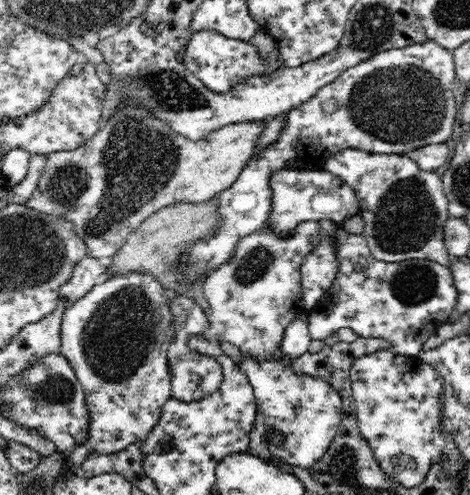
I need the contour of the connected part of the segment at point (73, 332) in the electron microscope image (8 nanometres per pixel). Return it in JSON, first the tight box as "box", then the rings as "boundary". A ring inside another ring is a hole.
{"box":[59,272,175,477],"boundary":[[[128,272],[128,274],[116,274],[116,276],[109,276],[100,284],[94,286],[88,294],[83,298],[76,301],[75,304],[64,314],[62,327],[61,327],[61,348],[59,352],[65,355],[69,361],[72,369],[75,371],[75,376],[78,378],[81,387],[85,394],[85,403],[87,406],[88,424],[87,424],[87,440],[84,442],[76,442],[74,448],[70,452],[62,455],[64,465],[70,466],[71,470],[79,477],[84,477],[85,461],[89,458],[90,454],[108,455],[115,452],[120,452],[124,448],[128,448],[130,444],[142,442],[146,436],[154,430],[154,425],[158,422],[161,415],[164,403],[173,396],[171,389],[171,375],[170,368],[168,367],[167,352],[170,348],[170,342],[175,334],[173,315],[169,307],[168,298],[163,293],[166,290],[153,276],[143,274],[143,272]]]}

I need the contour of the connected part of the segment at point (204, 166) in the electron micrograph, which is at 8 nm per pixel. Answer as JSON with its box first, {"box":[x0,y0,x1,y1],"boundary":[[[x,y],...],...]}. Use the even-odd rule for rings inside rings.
{"box":[24,106,263,261],"boundary":[[[138,106],[122,107],[114,116],[105,121],[102,128],[90,140],[87,140],[82,146],[71,151],[53,152],[46,156],[45,167],[43,173],[39,177],[39,181],[29,200],[24,204],[26,207],[43,212],[50,216],[57,216],[62,220],[68,220],[73,224],[73,229],[85,243],[90,257],[97,258],[101,261],[108,261],[116,254],[116,251],[121,248],[122,243],[127,239],[127,236],[137,229],[150,215],[154,215],[158,210],[169,207],[170,204],[186,203],[186,204],[200,204],[208,202],[215,195],[221,193],[223,190],[230,188],[231,184],[239,177],[242,169],[247,163],[252,160],[254,156],[254,147],[256,146],[259,134],[263,129],[263,121],[238,123],[233,125],[226,125],[218,130],[212,130],[206,138],[202,140],[190,140],[185,136],[179,135],[177,132],[171,130],[166,122],[161,119],[156,119],[152,112],[145,108]]]}

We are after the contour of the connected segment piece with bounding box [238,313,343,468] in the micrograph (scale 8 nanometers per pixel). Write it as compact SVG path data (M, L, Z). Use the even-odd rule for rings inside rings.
M304 313L286 328L281 349L288 359L272 359L258 363L244 356L243 363L238 365L252 385L257 404L257 422L252 433L252 454L266 462L288 463L308 468L326 454L338 433L343 410L338 391L321 379L292 371L292 362L310 351L312 340L308 329L308 315ZM271 431L282 435L282 446L269 445L267 433Z

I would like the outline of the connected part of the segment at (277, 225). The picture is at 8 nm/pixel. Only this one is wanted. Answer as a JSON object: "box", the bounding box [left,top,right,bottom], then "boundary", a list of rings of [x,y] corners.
{"box":[265,169,359,236],"boundary":[[[275,169],[270,175],[271,211],[265,229],[276,236],[286,236],[298,224],[328,219],[341,223],[359,211],[356,193],[344,180],[322,169]]]}

